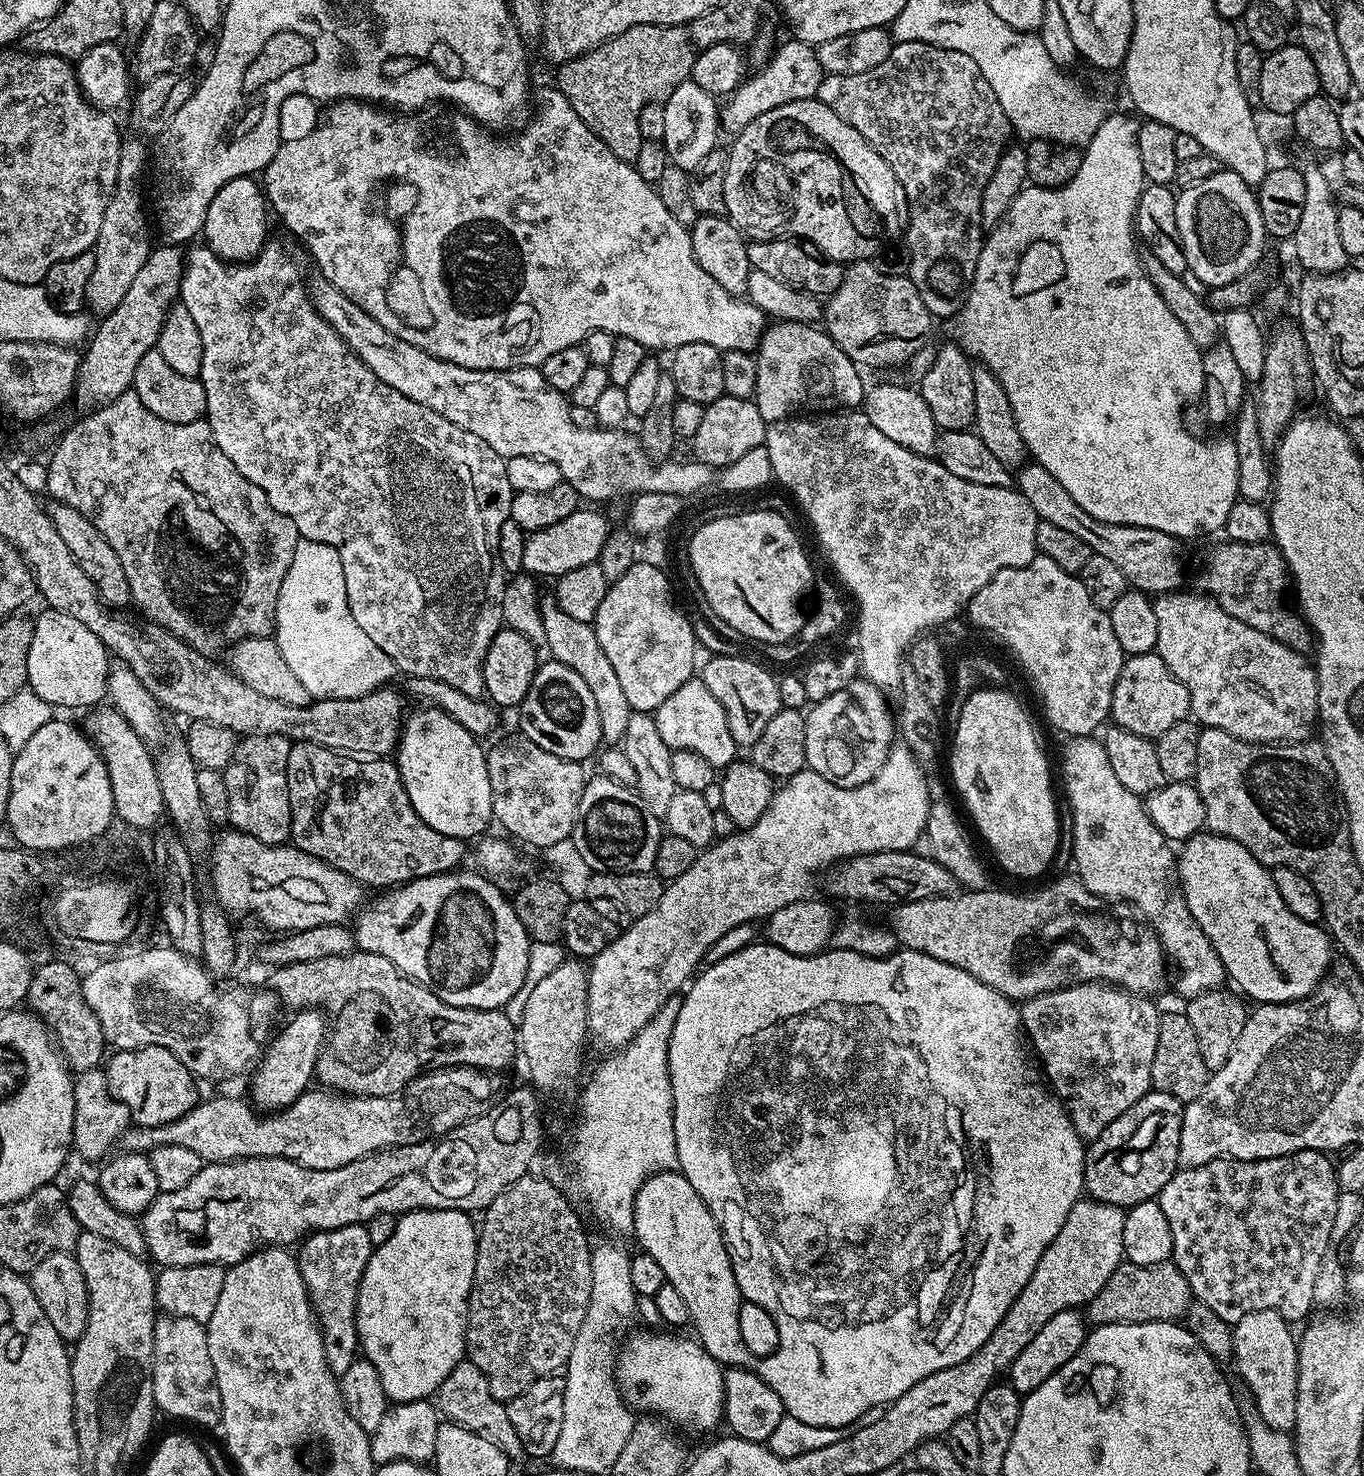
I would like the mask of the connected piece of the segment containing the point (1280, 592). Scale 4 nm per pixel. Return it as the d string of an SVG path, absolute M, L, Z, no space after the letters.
M1272 542L1223 543L1209 554L1200 572L1199 591L1217 600L1222 610L1238 618L1238 622L1254 626L1254 630L1282 642L1287 648L1307 649L1307 644L1311 645L1314 637L1303 615L1284 601L1284 591L1290 588L1290 577L1280 549Z

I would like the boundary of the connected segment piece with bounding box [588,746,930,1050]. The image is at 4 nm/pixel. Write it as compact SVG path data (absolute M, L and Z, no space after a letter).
M892 746L878 774L857 788L839 788L808 770L787 777L781 783L784 785L773 791L770 806L758 822L703 849L682 878L667 881L664 893L650 914L642 914L642 918L627 925L606 950L591 957L588 968L588 1036L591 1042L607 1050L623 1048L642 1026L651 1022L671 996L677 995L693 979L696 963L731 928L751 920L764 922L782 906L805 899L812 884L812 872L819 873L852 856L915 849L916 839L919 841L924 834L930 803L928 780L923 772L910 749Z

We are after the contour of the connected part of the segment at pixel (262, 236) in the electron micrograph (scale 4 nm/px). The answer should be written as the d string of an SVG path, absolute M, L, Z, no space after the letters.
M251 176L234 178L234 182L226 182L226 186L214 194L214 202L210 202L206 210L203 243L218 259L230 264L243 264L254 259L269 243L268 216L270 208L263 187Z

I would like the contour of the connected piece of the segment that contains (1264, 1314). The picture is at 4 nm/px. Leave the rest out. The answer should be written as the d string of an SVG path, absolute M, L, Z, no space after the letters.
M1254 1310L1232 1329L1232 1360L1240 1380L1252 1391L1257 1415L1272 1429L1291 1431L1297 1420L1298 1340L1279 1310Z

